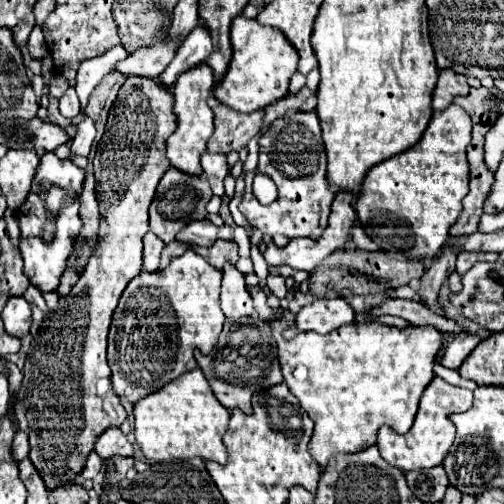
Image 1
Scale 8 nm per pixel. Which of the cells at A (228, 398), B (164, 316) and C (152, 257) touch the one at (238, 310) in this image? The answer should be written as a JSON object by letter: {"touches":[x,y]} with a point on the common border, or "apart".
{"A":{"touches":[240,319]},"B":{"touches":[219,297]},"C":"apart"}

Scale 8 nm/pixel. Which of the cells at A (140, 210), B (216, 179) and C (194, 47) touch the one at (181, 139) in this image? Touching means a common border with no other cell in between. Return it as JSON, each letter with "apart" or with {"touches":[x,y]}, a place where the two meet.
{"A":{"touches":[173,130]},"B":{"touches":[200,164]},"C":{"touches":[185,72]}}

